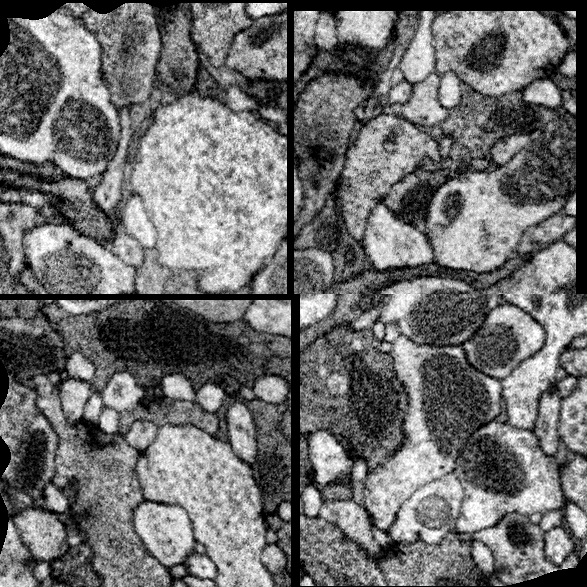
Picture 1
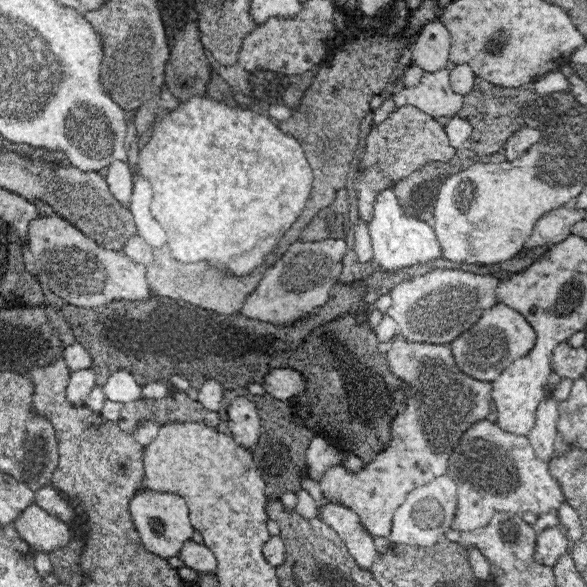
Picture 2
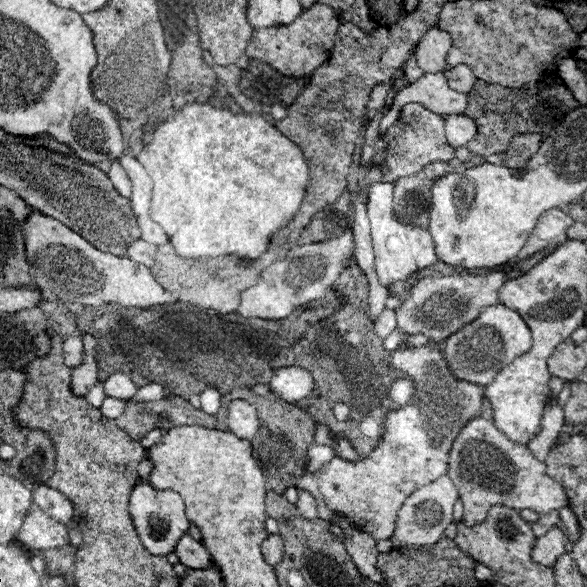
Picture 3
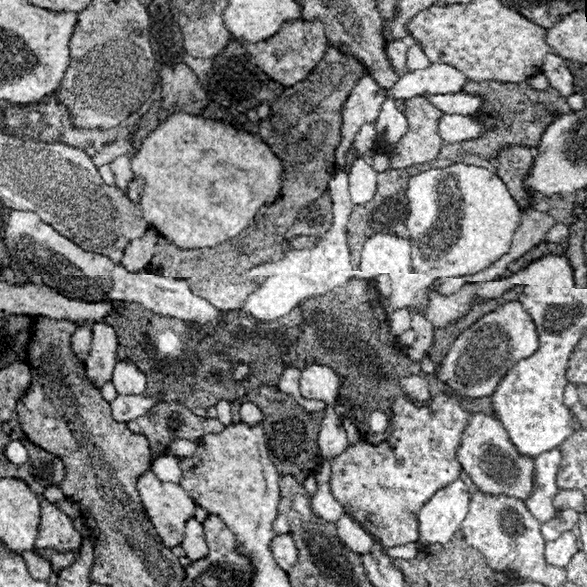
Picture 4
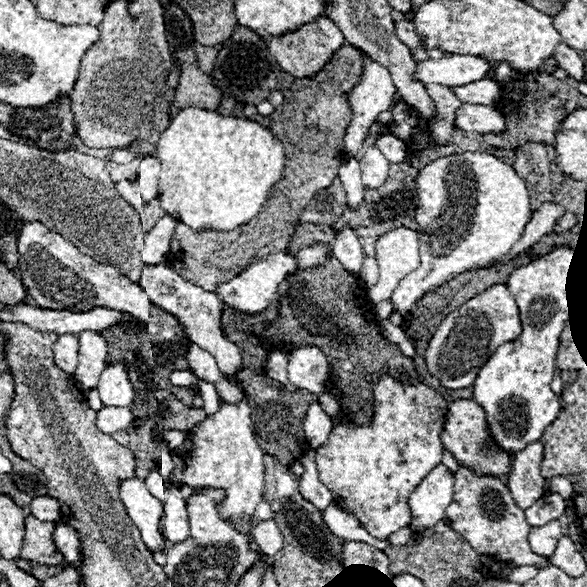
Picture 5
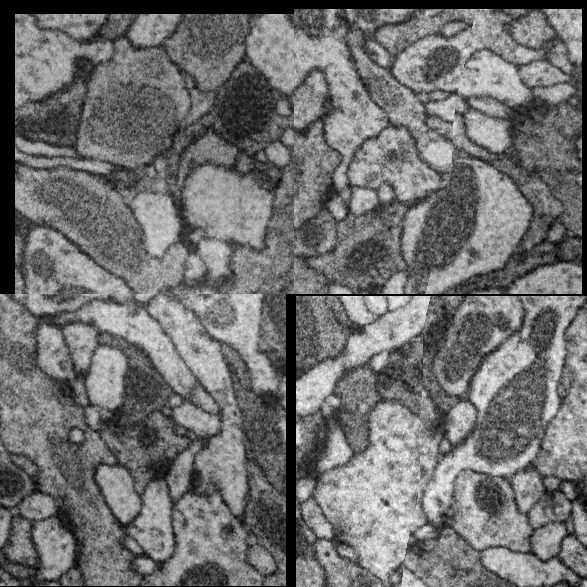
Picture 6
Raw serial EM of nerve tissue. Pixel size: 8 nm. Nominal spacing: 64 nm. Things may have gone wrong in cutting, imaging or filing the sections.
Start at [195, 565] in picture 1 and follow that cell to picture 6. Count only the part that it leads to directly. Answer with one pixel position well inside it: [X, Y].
[153, 529]

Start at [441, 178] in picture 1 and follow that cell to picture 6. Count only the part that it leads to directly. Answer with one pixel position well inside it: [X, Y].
[369, 249]

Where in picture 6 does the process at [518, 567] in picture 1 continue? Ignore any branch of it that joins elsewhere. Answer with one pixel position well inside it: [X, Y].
[484, 511]

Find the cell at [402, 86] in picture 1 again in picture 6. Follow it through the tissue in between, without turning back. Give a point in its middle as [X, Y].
[382, 57]

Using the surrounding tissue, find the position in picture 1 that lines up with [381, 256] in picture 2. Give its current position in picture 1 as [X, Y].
[369, 266]

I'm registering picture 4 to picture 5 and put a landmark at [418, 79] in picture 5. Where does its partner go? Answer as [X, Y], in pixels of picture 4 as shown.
[405, 91]

